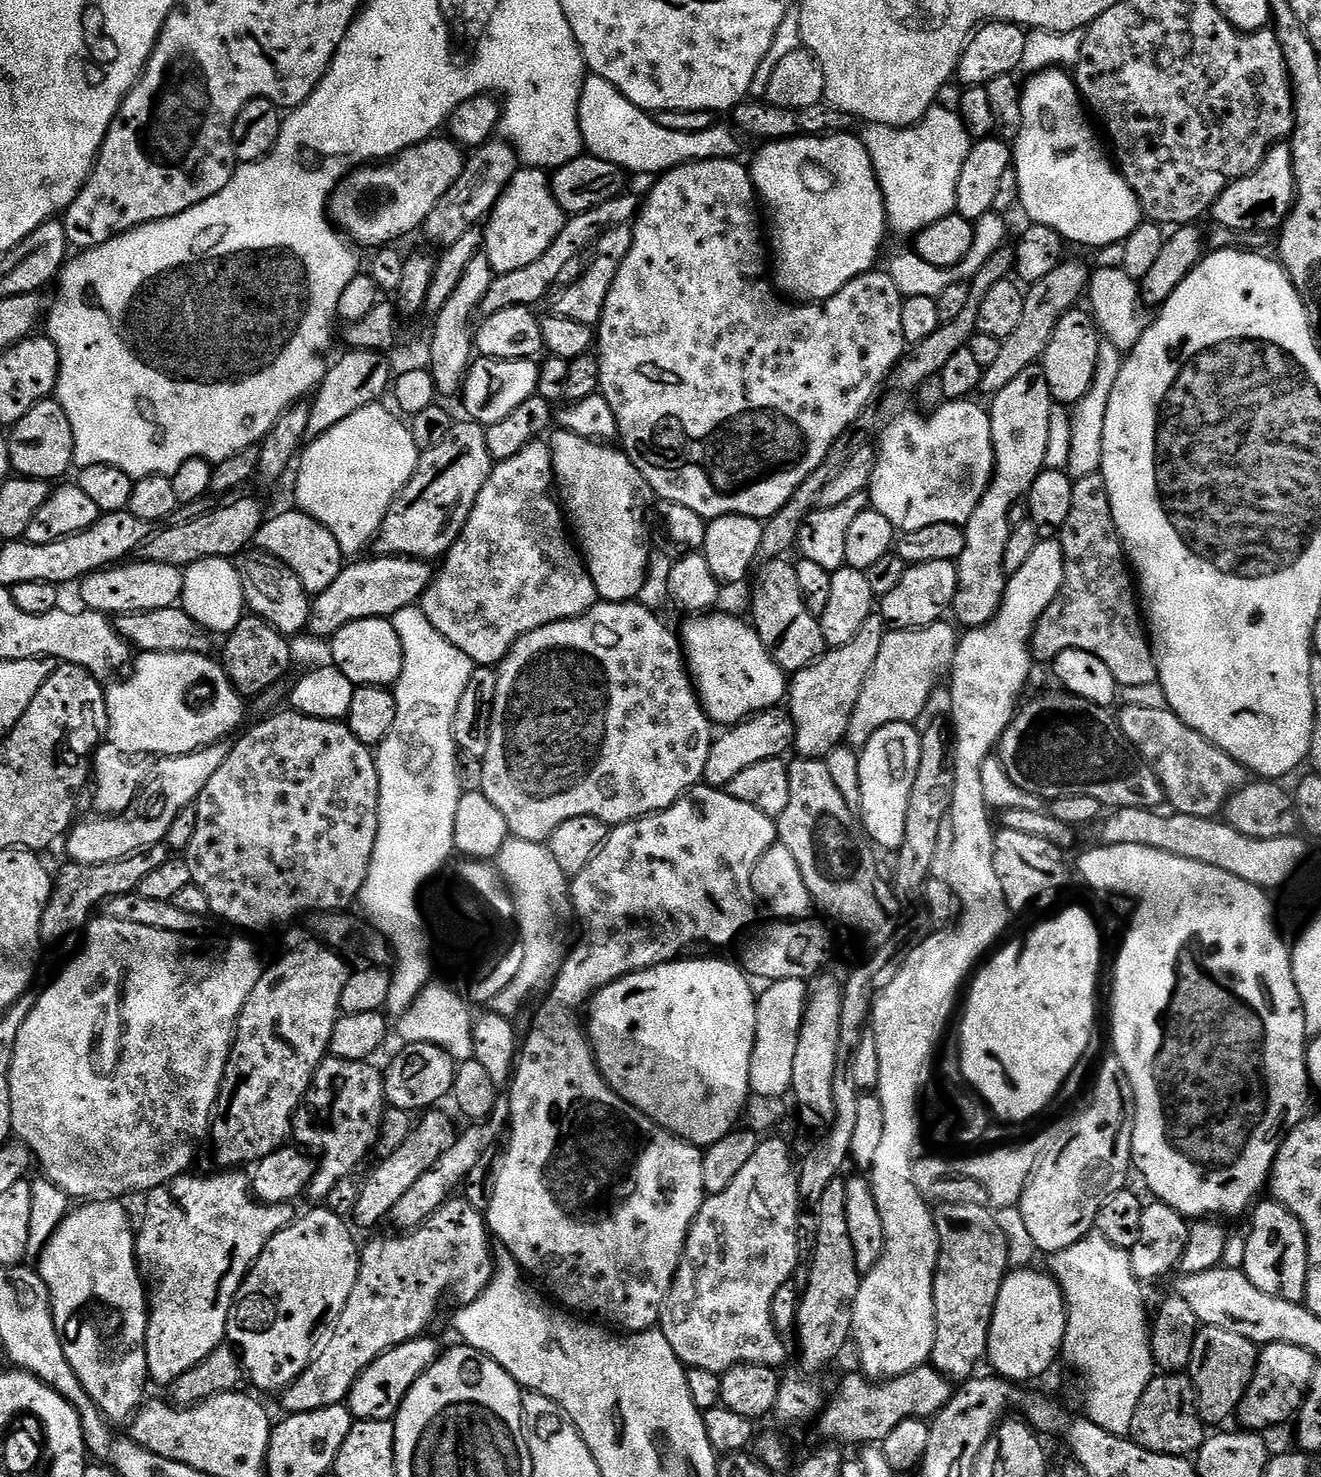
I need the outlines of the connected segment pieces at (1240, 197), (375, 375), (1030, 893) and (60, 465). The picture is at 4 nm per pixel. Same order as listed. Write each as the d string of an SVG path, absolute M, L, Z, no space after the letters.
M1288 142L1275 144L1266 158L1249 176L1234 181L1214 202L1210 216L1232 232L1252 232L1259 226L1264 232L1275 233L1283 228L1284 220L1292 211L1296 198L1296 179L1292 169L1292 145Z
M359 350L345 351L345 356L337 364L333 363L328 372L324 375L324 381L314 393L314 399L311 401L310 426L308 427L308 436L315 438L326 434L342 418L350 418L358 410L366 406L377 403L381 399L380 395L389 391L390 385L394 380L394 371L388 365L388 360L383 351L362 352Z
M1001 827L995 833L994 874L998 878L1000 895L1009 909L1024 908L1043 892L1052 892L1068 880L1068 868L1064 865L1065 853L1046 838L1034 838L1034 834L1021 834Z
M49 398L35 404L35 406L33 406L32 409L30 409L30 411L28 411L27 414L17 422L17 424L11 425L10 431L7 433L7 437L8 457L10 458L10 462L12 463L12 468L15 469L15 471L19 473L19 475L29 476L32 480L47 480L49 482L56 482L61 478L64 478L59 478L59 476L66 475L68 472L68 467L70 469L73 467L74 461L72 455L74 454L74 434L72 433L72 427L70 426L70 418L66 418L66 410L62 410L62 406L60 405L59 400L55 398Z

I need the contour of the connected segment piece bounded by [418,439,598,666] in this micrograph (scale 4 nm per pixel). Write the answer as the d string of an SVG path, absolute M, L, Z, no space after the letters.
M543 439L534 441L530 446L526 446L526 450L514 454L514 458L501 460L493 467L486 486L482 486L482 494L478 494L478 502L474 506L466 526L461 530L460 537L456 539L452 549L444 553L442 563L444 565L441 568L437 567L435 569L432 584L424 591L424 597L420 599L418 607L420 611L426 614L430 626L434 626L434 630L438 630L438 634L442 634L451 644L458 646L458 650L462 650L462 654L469 656L473 665L476 666L499 665L500 661L506 658L506 654L510 649L516 645L518 638L522 638L547 624L553 624L559 620L571 620L573 616L580 616L598 602L596 587L588 573L588 567L584 565L584 558L580 555L577 545L570 535L570 528L566 523L561 501L554 495L552 450Z

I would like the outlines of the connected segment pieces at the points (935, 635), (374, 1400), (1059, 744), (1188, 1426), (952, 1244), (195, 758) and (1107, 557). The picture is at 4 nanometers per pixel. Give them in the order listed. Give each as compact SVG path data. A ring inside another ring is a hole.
M948 622L922 626L921 628L898 628L885 631L882 647L878 650L878 658L874 658L874 666L870 666L870 674L862 686L862 694L858 694L858 706L854 706L854 714L850 714L847 743L853 748L862 750L870 742L870 738L882 726L891 724L907 724L915 722L920 714L930 708L928 699L936 688L936 679L940 672L947 673L956 657L958 632Z
M425 1334L410 1342L402 1342L386 1350L386 1354L374 1358L374 1362L370 1362L366 1370L362 1370L346 1401L346 1406L356 1420L395 1421L396 1411L402 1406L410 1386L414 1386L414 1382L418 1382L424 1371L440 1357L442 1344L430 1337L431 1335Z
M1063 690L1044 692L1029 704L1021 703L998 745L998 759L1014 786L1051 802L1070 794L1090 794L1105 809L1159 809L1165 803L1164 791L1149 764L1142 763L1135 746L1122 739L1120 721L1107 708L1086 702Z
M1178 1372L1153 1375L1150 1386L1146 1386L1146 1394L1142 1394L1142 1398L1138 1402L1138 1410L1134 1410L1130 1438L1139 1448L1167 1456L1188 1458L1200 1451L1206 1439L1206 1425L1200 1419L1200 1403L1196 1400L1196 1387L1191 1375Z
M944 1204L940 1209L937 1207L934 1212L936 1233L940 1239L940 1257L936 1260L934 1278L936 1337L930 1364L956 1382L967 1381L975 1373L972 1371L975 1370L976 1363L979 1360L983 1361L988 1355L990 1322L994 1318L998 1290L1002 1290L1004 1277L1010 1271L1006 1238L1002 1230L998 1230L995 1215L987 1207L985 1208L980 1204Z
M221 742L200 748L197 752L181 756L164 756L157 759L152 772L146 778L143 788L128 808L116 815L101 815L96 820L84 820L67 833L68 857L74 864L105 864L121 860L141 852L155 844L167 841L170 822L182 814L182 810L193 807L202 794L206 782L226 762L229 745Z
M1100 473L1077 477L1072 489L1074 502L1058 538L1063 546L1066 574L1062 590L1032 631L1032 655L1037 661L1051 662L1062 650L1086 650L1110 666L1110 674L1114 674L1120 688L1157 682L1152 641L1142 619L1138 588L1126 563L1124 546L1110 510L1105 478Z

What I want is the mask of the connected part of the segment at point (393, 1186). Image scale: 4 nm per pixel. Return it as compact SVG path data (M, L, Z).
M444 1110L425 1111L413 1123L408 1137L399 1141L385 1155L389 1156L369 1174L368 1181L360 1184L356 1205L350 1213L353 1221L356 1219L364 1228L374 1227L379 1220L387 1221L394 1205L402 1199L402 1194L406 1194L406 1190L410 1190L410 1186L414 1186L414 1182L418 1182L418 1178L422 1178L422 1174L426 1174L426 1170L430 1170L430 1166L434 1166L434 1162L438 1162L438 1158L442 1158L442 1154L446 1154L450 1146L454 1146L458 1128L452 1125L452 1120L446 1113L440 1111Z

